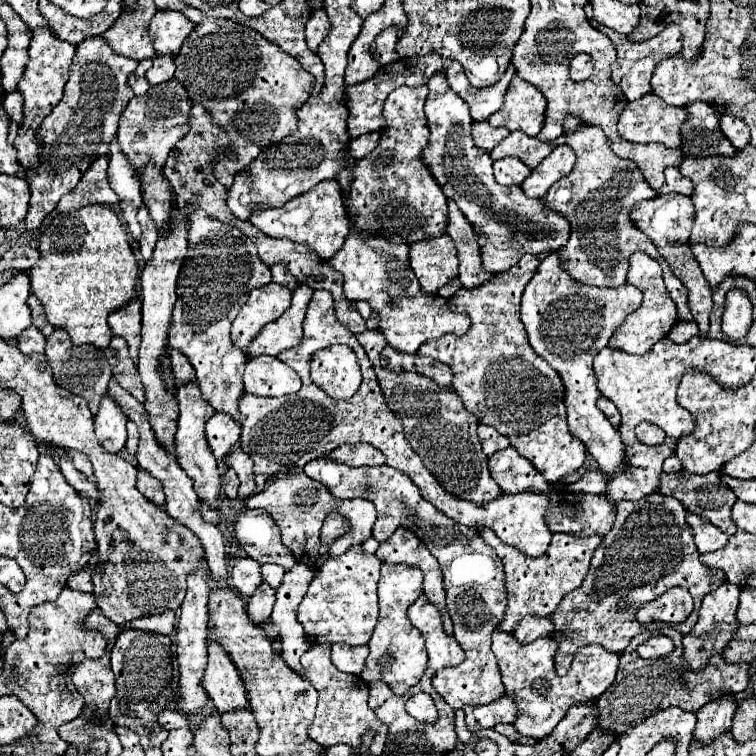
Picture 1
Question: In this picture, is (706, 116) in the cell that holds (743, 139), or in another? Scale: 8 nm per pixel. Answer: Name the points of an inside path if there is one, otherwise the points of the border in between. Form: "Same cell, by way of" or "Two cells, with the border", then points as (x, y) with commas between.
Two cells, with the border (722, 115), (719, 122), (721, 130), (729, 139), (729, 142), (739, 150)

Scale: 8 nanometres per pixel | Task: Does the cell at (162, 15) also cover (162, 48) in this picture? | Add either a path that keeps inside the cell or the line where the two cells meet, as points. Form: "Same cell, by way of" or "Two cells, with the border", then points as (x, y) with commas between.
Same cell, by way of (162, 32)

